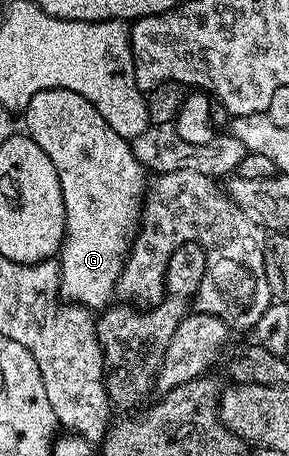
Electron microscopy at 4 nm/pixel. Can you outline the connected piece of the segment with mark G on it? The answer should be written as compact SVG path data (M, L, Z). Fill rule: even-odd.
M43 89L42 91L38 91L30 99L30 103L23 106L23 113L24 125L28 128L25 129L27 136L32 137L34 143L38 143L38 147L42 147L42 151L46 151L46 155L50 155L50 163L54 163L54 171L58 171L58 183L62 187L62 203L64 204L66 223L64 224L64 243L61 245L58 254L58 264L60 266L59 296L65 302L82 305L85 309L93 311L103 310L113 300L116 281L120 277L120 272L128 256L128 250L131 249L133 241L136 240L136 235L140 227L142 206L146 196L146 180L144 181L146 170L144 166L140 165L134 155L129 138L118 135L118 131L114 131L114 127L110 127L106 123L106 119L102 119L102 115L96 108L86 98L74 91L66 91L65 89Z

